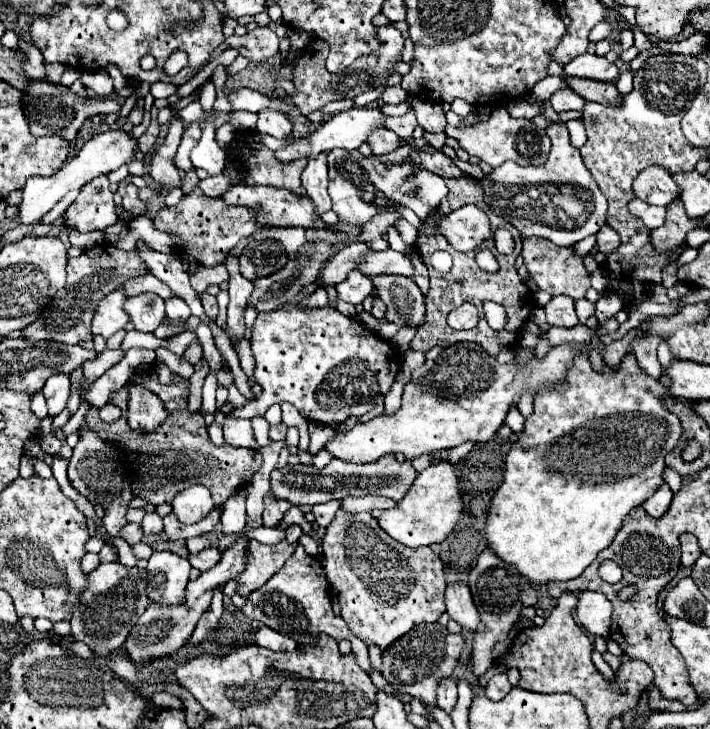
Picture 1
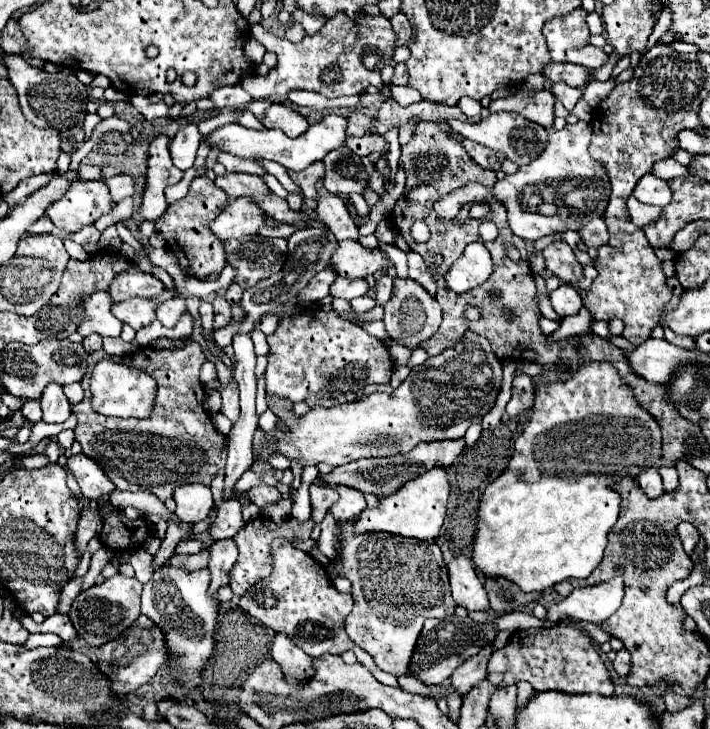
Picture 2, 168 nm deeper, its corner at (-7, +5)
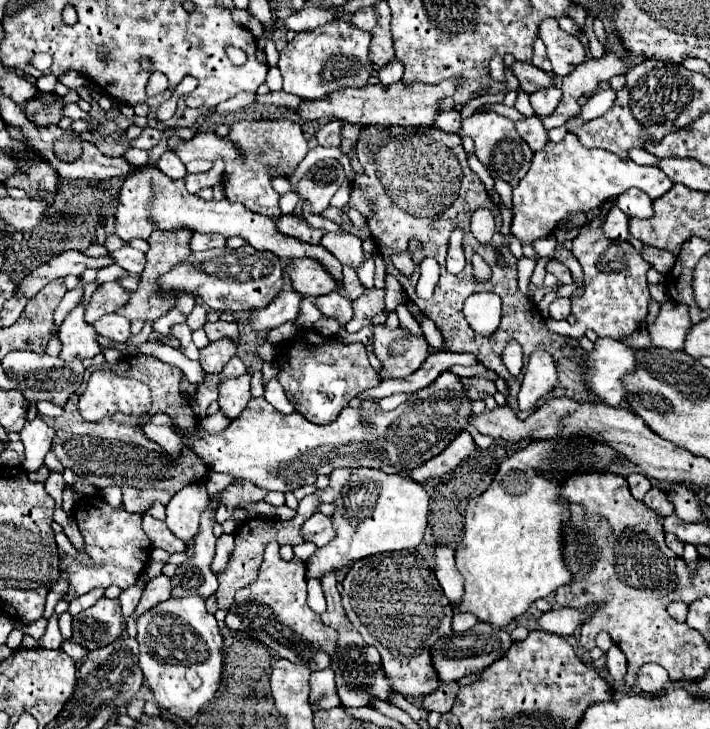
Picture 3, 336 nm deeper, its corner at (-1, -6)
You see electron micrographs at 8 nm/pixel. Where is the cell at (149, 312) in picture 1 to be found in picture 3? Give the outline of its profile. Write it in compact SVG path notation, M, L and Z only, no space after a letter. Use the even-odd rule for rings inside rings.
M106 314L98 318L92 326L98 336L106 336L114 342L126 342L130 338L130 322L118 314Z

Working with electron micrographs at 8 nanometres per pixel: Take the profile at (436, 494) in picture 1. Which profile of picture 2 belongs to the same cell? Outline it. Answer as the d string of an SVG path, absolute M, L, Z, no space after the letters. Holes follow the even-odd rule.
M434 467L426 471L424 475L408 481L398 493L392 497L380 497L380 505L376 509L364 509L356 521L356 531L386 531L402 537L412 537L412 539L422 539L422 541L434 541L440 531L442 523L446 519L446 509L448 509L448 499L450 499L450 481L448 481L448 471L446 467Z

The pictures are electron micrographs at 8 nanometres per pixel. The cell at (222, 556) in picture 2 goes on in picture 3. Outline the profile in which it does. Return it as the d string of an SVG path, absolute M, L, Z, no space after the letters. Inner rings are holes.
M224 532L216 540L216 554L214 554L214 560L212 560L212 570L214 572L220 572L220 568L224 568L228 564L232 550L234 550L234 534Z

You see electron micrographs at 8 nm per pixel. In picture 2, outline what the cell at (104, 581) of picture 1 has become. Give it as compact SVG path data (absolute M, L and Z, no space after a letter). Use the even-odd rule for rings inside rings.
M122 573L106 579L100 585L92 585L90 589L78 593L78 597L72 603L72 609L68 617L72 619L78 635L94 647L100 647L112 639L116 639L124 629L132 625L132 621L140 615L140 593L142 583L136 577L126 577Z

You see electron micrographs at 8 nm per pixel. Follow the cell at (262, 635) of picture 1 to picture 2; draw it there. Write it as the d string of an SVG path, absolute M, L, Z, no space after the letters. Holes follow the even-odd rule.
M286 633L274 635L270 655L282 665L288 681L296 683L312 677L312 657L308 657L298 645L294 645Z

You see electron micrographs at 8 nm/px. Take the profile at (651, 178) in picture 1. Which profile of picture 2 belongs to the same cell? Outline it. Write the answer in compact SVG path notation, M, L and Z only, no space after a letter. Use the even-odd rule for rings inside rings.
M648 173L634 187L634 197L638 197L638 201L642 203L666 207L672 201L672 189L668 187L668 181Z

